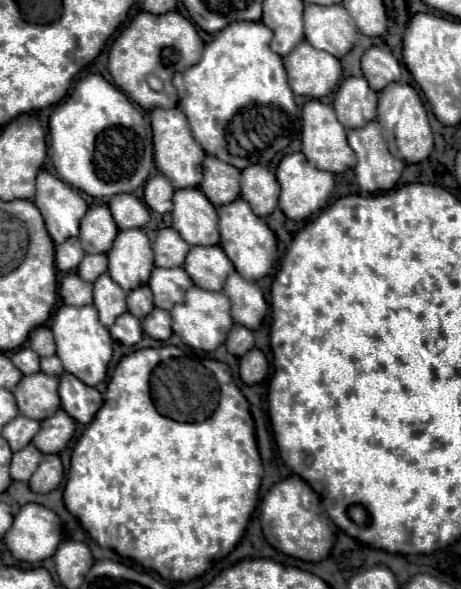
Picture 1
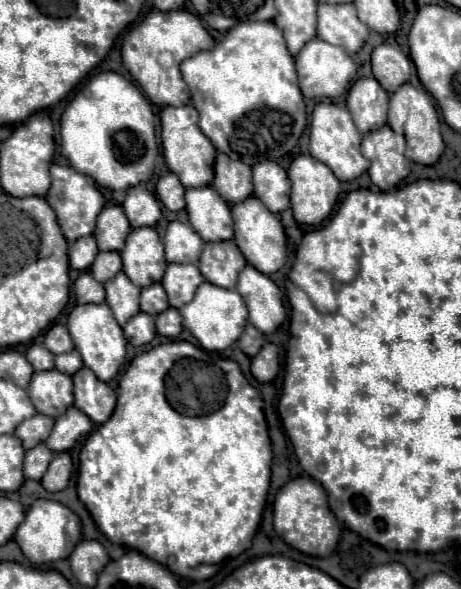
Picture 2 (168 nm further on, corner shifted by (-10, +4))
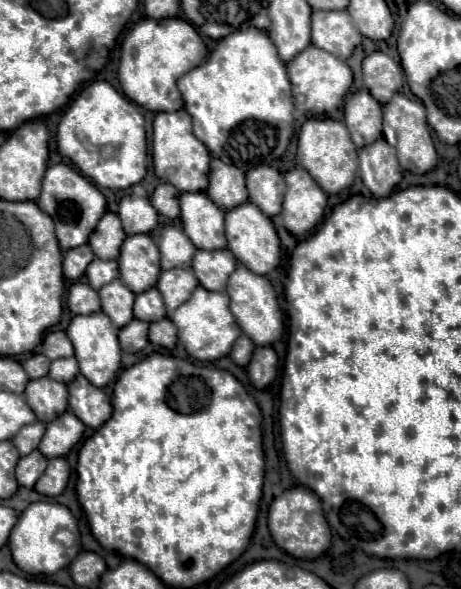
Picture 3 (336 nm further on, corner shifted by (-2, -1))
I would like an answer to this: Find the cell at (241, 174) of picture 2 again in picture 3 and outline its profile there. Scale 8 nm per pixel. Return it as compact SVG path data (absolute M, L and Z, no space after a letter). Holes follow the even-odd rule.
M212 159L208 181L210 181L210 185L208 185L206 193L218 207L234 209L248 201L244 173L238 167L226 165L220 159Z

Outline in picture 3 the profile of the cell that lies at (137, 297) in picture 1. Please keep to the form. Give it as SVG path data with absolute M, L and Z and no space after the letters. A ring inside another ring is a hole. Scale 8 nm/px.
M152 287L152 289L136 295L134 317L140 319L140 321L146 321L146 323L160 321L160 319L166 317L166 307L164 307L162 295L158 293L156 287Z

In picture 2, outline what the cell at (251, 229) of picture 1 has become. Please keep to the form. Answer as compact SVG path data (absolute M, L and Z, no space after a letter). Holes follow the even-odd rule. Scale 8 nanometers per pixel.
M256 196L242 200L242 204L234 204L232 218L234 218L234 232L236 232L234 240L240 252L246 256L246 262L264 274L278 272L286 262L286 234L280 220Z

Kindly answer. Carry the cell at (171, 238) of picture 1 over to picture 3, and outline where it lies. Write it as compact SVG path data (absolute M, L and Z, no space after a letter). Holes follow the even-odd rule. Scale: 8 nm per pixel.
M172 225L164 227L158 249L160 249L160 267L162 269L180 267L180 269L190 271L196 247L186 237L186 233L182 233L182 229L172 227Z

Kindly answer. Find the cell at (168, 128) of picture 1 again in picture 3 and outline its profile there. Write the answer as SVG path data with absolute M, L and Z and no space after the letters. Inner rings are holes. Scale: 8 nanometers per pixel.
M180 109L174 113L158 113L154 119L154 139L152 139L152 159L156 175L172 183L178 191L206 191L208 185L208 163L210 153L202 141L192 133L192 117Z

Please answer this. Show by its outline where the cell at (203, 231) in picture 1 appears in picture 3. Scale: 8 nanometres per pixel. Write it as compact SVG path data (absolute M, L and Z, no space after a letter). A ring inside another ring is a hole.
M182 193L180 217L184 233L198 249L224 249L224 211L206 197L206 193Z

